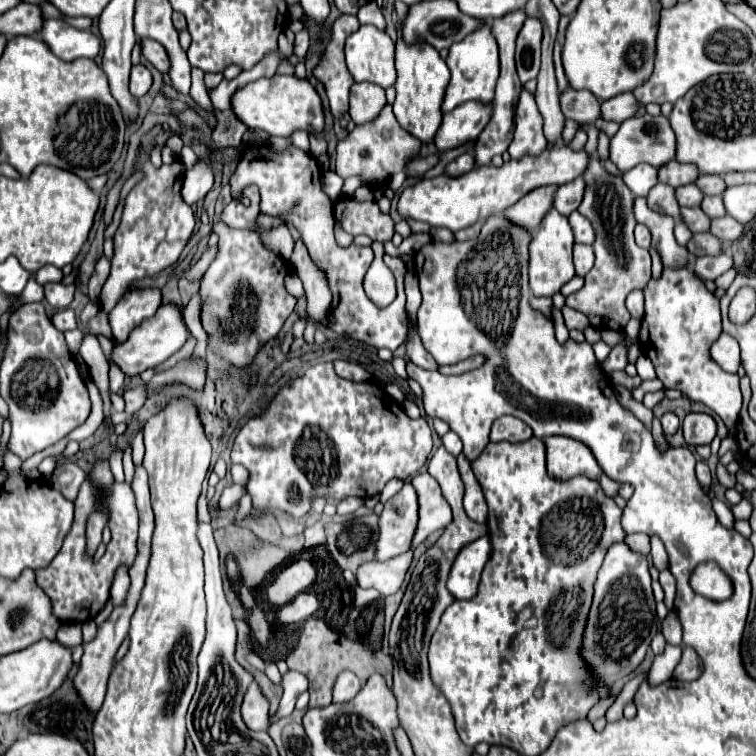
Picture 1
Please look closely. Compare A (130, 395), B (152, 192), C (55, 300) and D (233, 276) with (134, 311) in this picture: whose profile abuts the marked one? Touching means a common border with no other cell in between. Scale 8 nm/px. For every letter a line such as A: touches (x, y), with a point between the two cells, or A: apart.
A: apart
B: touches (118, 301)
C: apart
D: apart

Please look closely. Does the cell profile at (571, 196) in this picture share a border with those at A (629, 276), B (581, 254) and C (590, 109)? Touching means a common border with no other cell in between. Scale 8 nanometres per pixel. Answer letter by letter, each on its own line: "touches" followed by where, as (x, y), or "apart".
A: touches (583, 191)
B: apart
C: apart

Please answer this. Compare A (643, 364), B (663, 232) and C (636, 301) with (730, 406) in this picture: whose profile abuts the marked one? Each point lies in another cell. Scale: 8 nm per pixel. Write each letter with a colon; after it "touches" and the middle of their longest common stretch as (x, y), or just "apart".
A: touches (652, 363)
B: touches (676, 269)
C: touches (644, 306)

